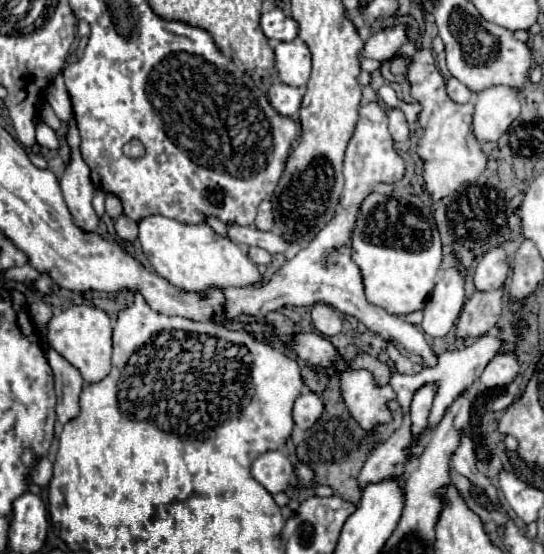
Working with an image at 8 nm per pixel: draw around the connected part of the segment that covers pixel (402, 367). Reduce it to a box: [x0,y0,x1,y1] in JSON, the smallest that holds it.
[388,343,422,373]

